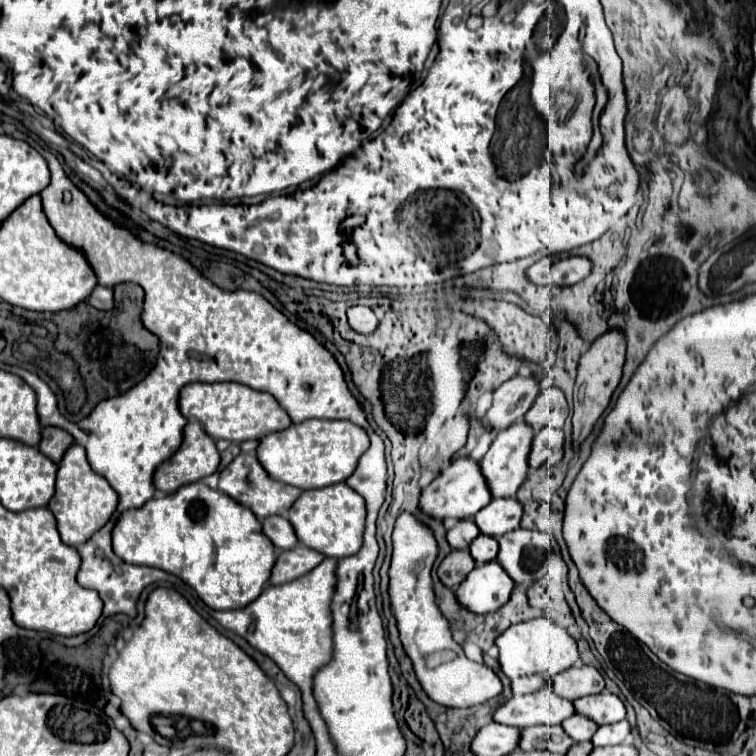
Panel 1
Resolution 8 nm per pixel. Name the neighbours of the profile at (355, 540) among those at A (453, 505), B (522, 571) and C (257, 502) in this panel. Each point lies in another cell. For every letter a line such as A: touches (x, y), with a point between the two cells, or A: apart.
A: apart
B: apart
C: touches (293, 502)

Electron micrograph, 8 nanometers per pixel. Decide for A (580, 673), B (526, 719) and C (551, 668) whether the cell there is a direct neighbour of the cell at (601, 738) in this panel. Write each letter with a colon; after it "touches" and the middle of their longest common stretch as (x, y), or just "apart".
A: apart
B: apart
C: apart

